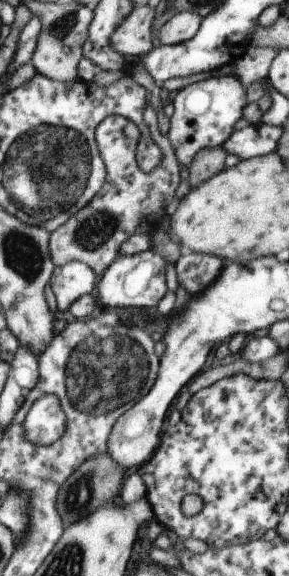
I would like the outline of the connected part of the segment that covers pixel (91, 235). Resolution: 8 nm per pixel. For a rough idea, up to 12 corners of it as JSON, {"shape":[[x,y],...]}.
{"shape":[[149,106],[163,160],[135,161],[139,131],[121,116],[95,129],[105,181],[51,232],[53,265],[97,277],[175,201],[179,165]]}

